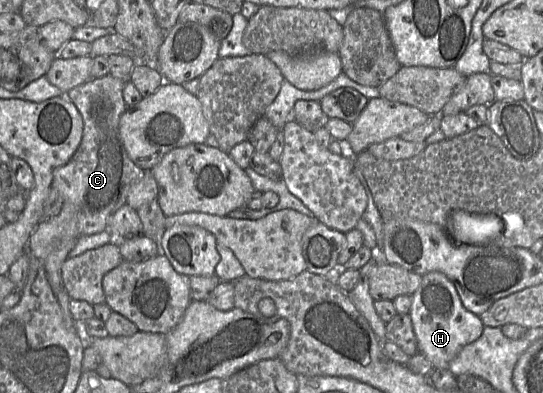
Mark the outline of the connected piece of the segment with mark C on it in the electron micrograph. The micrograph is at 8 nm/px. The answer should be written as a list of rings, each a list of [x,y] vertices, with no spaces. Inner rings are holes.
[[[109,74],[90,79],[65,94],[82,116],[83,133],[70,160],[54,170],[51,188],[43,206],[42,220],[47,220],[57,215],[64,204],[69,204],[70,222],[66,226],[66,235],[44,261],[47,279],[55,295],[65,290],[61,268],[78,238],[107,230],[108,219],[127,204],[131,186],[145,172],[129,158],[119,133],[119,120],[127,109],[123,99],[126,82]]]

